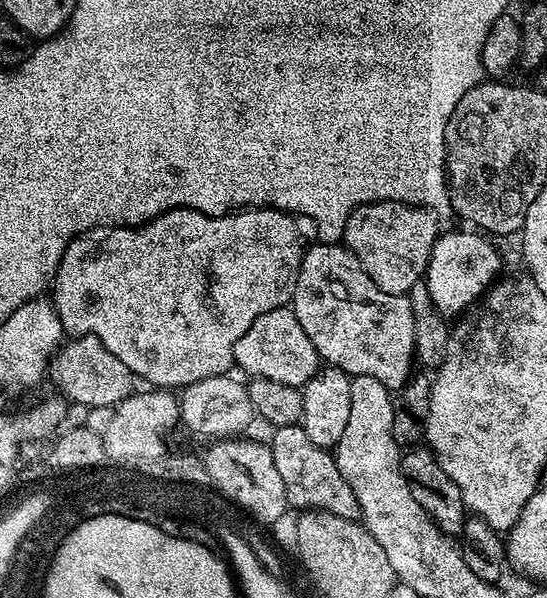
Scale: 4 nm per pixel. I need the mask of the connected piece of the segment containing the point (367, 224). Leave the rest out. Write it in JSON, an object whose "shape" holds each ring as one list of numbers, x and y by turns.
{"shape":[[368,202,351,212,345,225,343,244,356,256,359,264,363,264,363,272,367,272,367,276,371,276,371,280,383,288,383,292,408,295,410,288,424,279,429,257,439,237,437,222,438,215,423,206,408,206,402,202]]}

